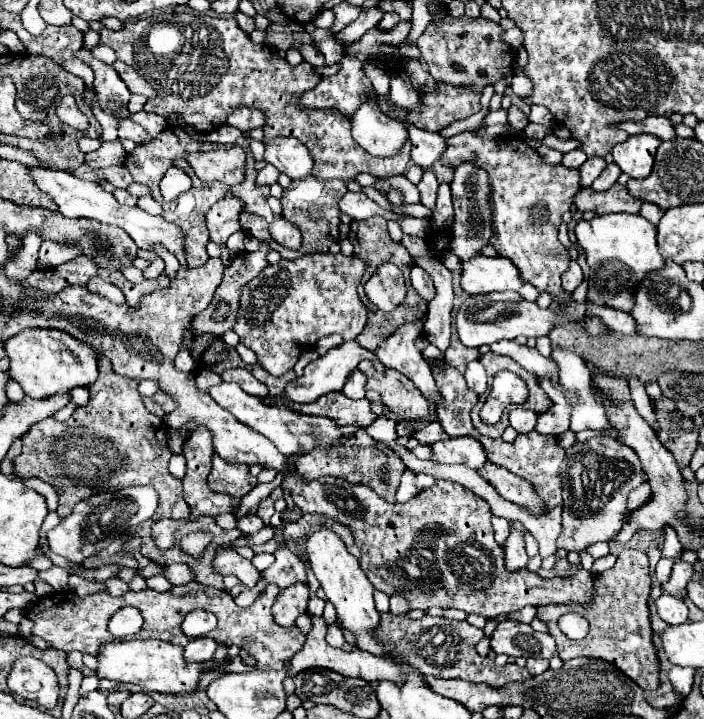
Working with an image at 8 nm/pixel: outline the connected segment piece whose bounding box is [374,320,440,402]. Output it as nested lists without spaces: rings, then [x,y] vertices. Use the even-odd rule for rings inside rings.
[[[416,320],[416,322],[408,322],[404,326],[400,326],[400,330],[394,330],[376,350],[374,350],[374,356],[402,372],[406,378],[414,380],[414,386],[418,390],[426,390],[426,400],[428,402],[436,402],[440,398],[438,390],[436,390],[436,382],[434,382],[434,376],[432,376],[432,370],[430,370],[430,364],[420,356],[418,348],[414,346],[416,338],[422,336],[422,328],[424,328],[424,322],[422,320]]]

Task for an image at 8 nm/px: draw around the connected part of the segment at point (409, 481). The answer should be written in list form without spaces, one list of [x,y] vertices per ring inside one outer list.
[[[406,470],[402,474],[402,484],[400,484],[400,490],[396,492],[396,500],[398,502],[406,502],[410,500],[414,494],[416,494],[416,482],[414,482],[414,472],[412,470]]]

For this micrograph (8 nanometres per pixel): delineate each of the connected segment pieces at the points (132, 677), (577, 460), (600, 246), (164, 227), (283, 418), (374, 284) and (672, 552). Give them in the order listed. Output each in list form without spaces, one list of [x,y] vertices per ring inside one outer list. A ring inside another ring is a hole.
[[[128,640],[128,642],[106,642],[98,652],[98,678],[108,678],[124,684],[140,686],[144,692],[174,692],[194,694],[196,680],[206,668],[200,664],[184,666],[182,648],[160,640]]]
[[[598,436],[586,442],[574,442],[566,450],[566,458],[560,464],[562,482],[562,534],[558,548],[566,552],[584,552],[596,542],[608,542],[622,528],[626,496],[644,480],[644,472],[636,452],[616,440]]]
[[[604,214],[604,216],[594,216],[592,220],[580,220],[576,224],[576,240],[582,246],[582,250],[586,252],[586,260],[588,266],[594,272],[594,280],[590,280],[590,290],[588,290],[588,300],[596,302],[596,304],[606,304],[618,310],[632,310],[632,290],[636,286],[636,282],[640,282],[640,278],[644,278],[644,274],[648,274],[648,270],[656,270],[660,266],[664,266],[664,258],[658,252],[656,246],[656,226],[650,224],[646,218],[642,218],[640,214]]]
[[[32,168],[30,170],[34,182],[52,196],[52,200],[60,206],[60,212],[68,218],[90,218],[90,220],[98,220],[102,224],[112,224],[118,226],[122,230],[128,232],[128,236],[136,242],[136,246],[144,252],[148,252],[154,244],[166,248],[170,254],[174,254],[178,258],[178,262],[182,266],[187,267],[186,262],[186,244],[184,244],[184,232],[180,226],[166,222],[160,216],[150,216],[144,210],[130,208],[130,206],[122,206],[116,202],[116,198],[110,192],[104,192],[96,182],[86,182],[80,180],[64,170],[40,170],[40,168]]]
[[[222,382],[218,386],[212,386],[208,390],[208,394],[224,410],[234,414],[242,424],[246,424],[252,430],[266,436],[284,456],[304,454],[304,452],[310,452],[312,448],[328,448],[328,446],[332,446],[332,442],[340,442],[340,438],[344,438],[340,434],[340,426],[336,426],[332,420],[320,418],[320,416],[304,416],[304,414],[298,414],[286,406],[270,406],[268,408],[260,402],[260,398],[246,394],[240,386],[232,384],[232,382]]]
[[[394,264],[378,266],[376,274],[364,284],[364,290],[370,302],[374,302],[376,308],[384,312],[394,310],[406,296],[404,276]]]
[[[664,526],[664,530],[666,530],[666,540],[664,540],[664,546],[662,546],[662,558],[670,558],[672,560],[672,558],[676,558],[680,554],[682,546],[680,546],[678,536],[676,536],[672,526]]]

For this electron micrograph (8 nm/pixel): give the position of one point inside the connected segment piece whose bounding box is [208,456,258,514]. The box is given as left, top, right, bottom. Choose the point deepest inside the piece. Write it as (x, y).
(233, 479)

